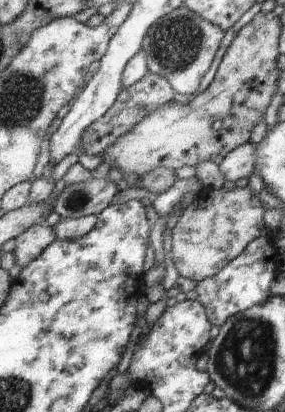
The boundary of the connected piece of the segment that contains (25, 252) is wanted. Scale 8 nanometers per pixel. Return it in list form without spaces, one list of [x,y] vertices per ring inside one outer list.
[[[38,225],[28,229],[26,233],[22,233],[16,241],[16,257],[18,257],[18,265],[22,269],[26,269],[30,263],[34,263],[38,257],[42,257],[42,253],[58,241],[58,235],[54,231],[54,227],[48,225]]]

